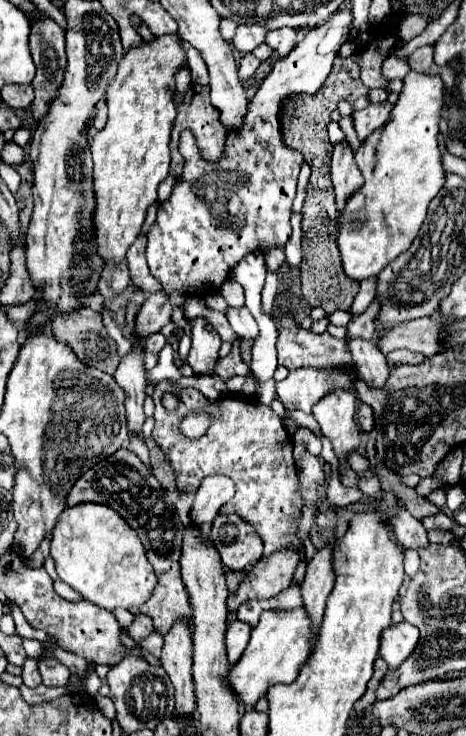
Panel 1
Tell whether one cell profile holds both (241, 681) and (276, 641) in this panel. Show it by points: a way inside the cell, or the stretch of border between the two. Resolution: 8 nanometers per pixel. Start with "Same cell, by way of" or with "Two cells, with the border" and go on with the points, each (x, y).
Same cell, by way of (255, 661)

